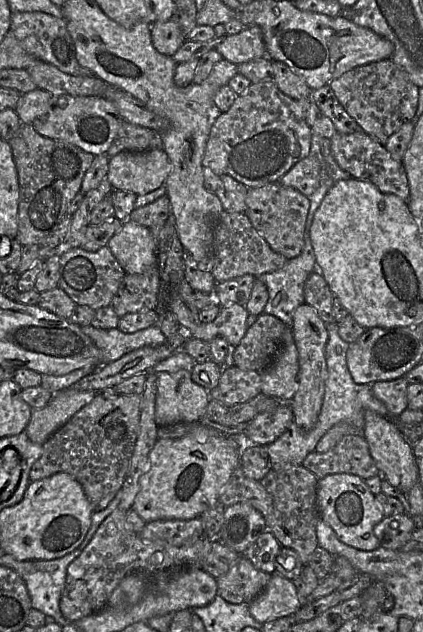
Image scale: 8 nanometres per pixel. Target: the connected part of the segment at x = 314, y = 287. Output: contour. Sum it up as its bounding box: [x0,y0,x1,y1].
[304,272,335,324]

